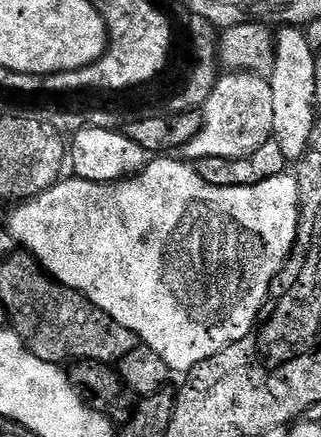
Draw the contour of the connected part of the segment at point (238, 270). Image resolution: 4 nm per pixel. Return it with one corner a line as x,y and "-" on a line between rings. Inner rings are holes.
157,156
143,167
140,174
123,178
119,182
92,182
76,176
67,178
57,181
42,194
37,194
28,202
22,202
16,207
17,242
21,245
18,247
32,254
50,278
91,300
91,304
107,312
107,316
123,324
123,328
131,328
131,332
135,332
138,340
150,346
161,357
163,364
167,364
173,372
177,370
187,372
195,368
195,364
203,364
203,360
223,352
223,348
253,333
258,325
261,309
267,300
271,284
277,273
284,268
289,253
297,242
297,225
301,219
301,197
297,179
292,173
271,176
271,180
263,180
263,184
251,184
243,188
215,188
207,184
207,180
199,177
196,169
188,161
178,160
173,156

